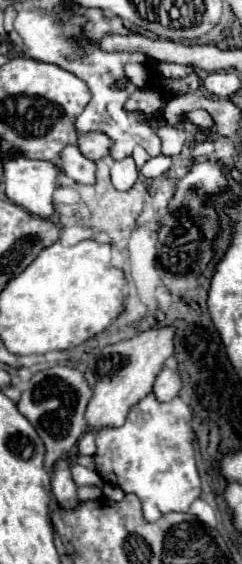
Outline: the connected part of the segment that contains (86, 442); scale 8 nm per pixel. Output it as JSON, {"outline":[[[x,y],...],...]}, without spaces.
{"outline":[[[94,430],[86,432],[86,434],[80,438],[80,442],[78,442],[78,452],[80,452],[80,454],[88,454],[88,456],[96,454],[96,444],[94,444]]]}

